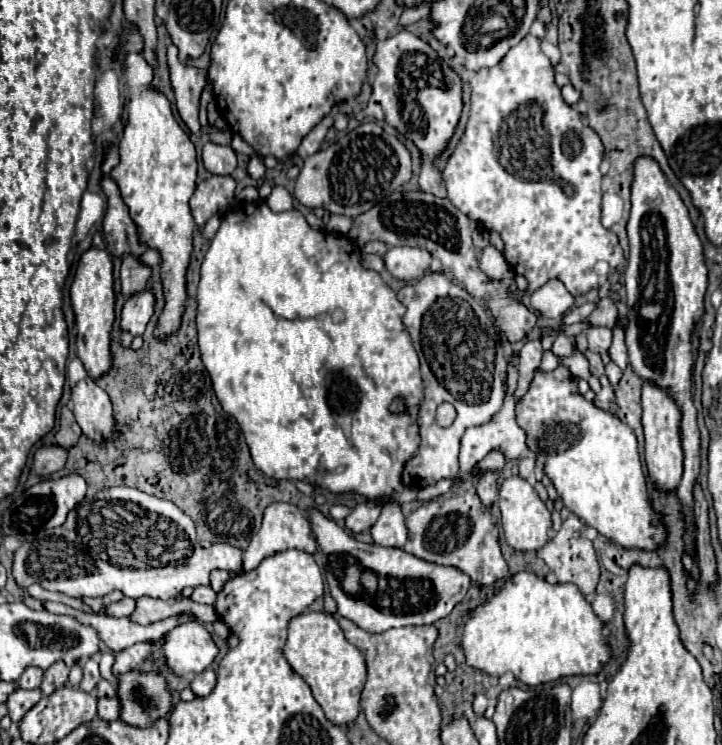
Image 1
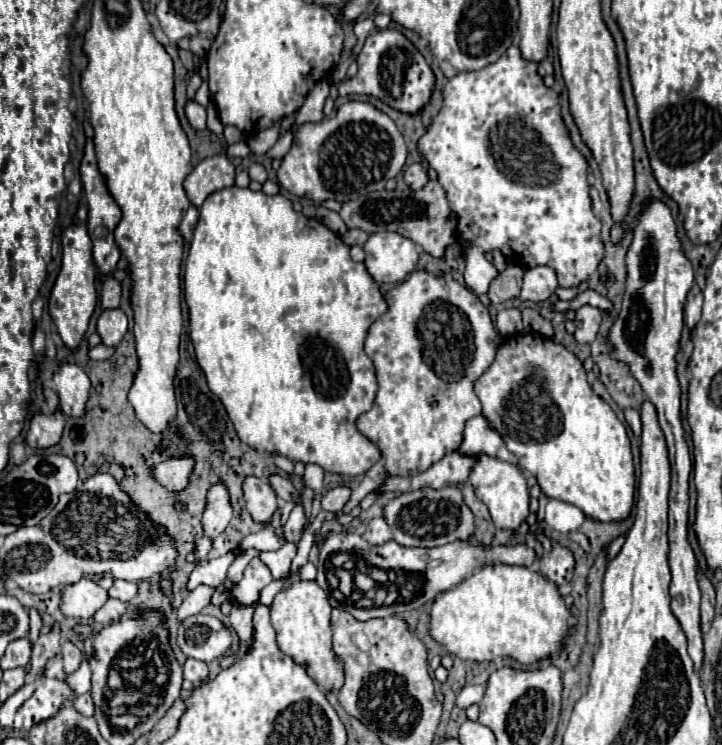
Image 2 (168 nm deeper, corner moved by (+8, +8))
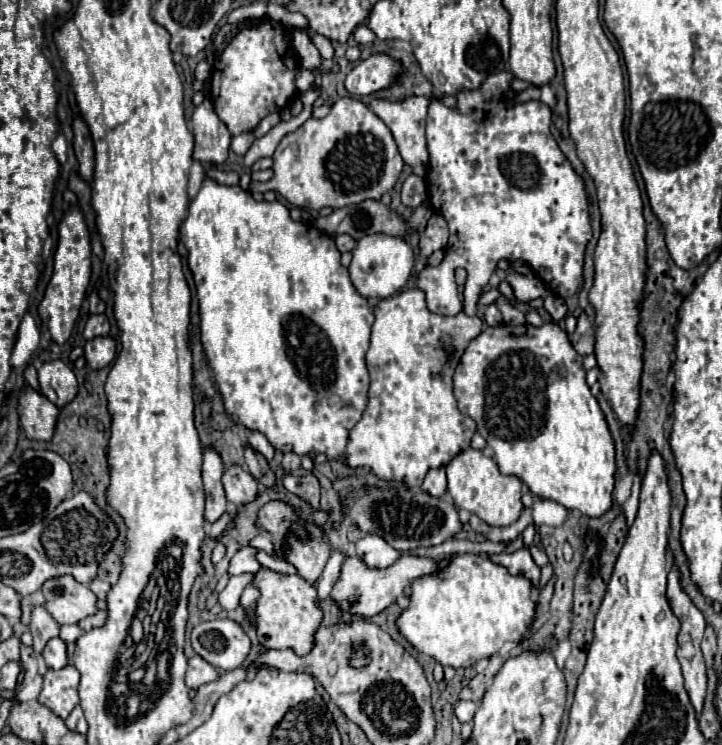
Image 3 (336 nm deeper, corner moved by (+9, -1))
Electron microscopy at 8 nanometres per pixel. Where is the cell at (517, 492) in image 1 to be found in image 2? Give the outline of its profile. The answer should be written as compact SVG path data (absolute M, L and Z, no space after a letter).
M478 456L478 464L474 466L470 480L476 488L476 496L488 506L492 522L498 530L518 530L522 522L526 522L530 510L528 510L528 500L530 500L530 490L526 484L524 474L508 462L502 462L498 458L488 458L488 456Z

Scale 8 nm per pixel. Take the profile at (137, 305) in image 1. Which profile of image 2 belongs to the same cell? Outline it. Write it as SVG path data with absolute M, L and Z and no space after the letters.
M122 308L104 310L98 318L98 334L106 346L116 346L128 330L128 318Z

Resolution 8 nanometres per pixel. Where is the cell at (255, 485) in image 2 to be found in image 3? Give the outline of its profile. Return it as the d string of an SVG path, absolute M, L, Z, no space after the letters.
M229 465L223 473L223 489L225 489L227 503L243 505L255 501L259 493L259 483L243 467Z

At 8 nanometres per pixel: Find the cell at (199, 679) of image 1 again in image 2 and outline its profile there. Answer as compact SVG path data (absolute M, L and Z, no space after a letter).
M188 658L186 664L184 664L184 678L190 680L190 682L206 680L208 678L208 664L194 660L194 658Z

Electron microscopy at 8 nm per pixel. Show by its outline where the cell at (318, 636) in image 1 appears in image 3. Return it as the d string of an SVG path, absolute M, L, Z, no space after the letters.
M261 567L251 581L259 589L259 599L255 601L257 637L267 649L287 649L291 647L297 655L307 655L313 647L313 635L319 629L323 613L317 603L317 591L311 583L295 575L283 575Z

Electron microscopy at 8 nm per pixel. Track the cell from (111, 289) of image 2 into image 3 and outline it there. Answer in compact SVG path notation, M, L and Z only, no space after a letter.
M91 315L87 325L85 325L85 331L83 331L83 337L85 339L95 339L95 337L105 337L109 333L109 321L105 315Z

